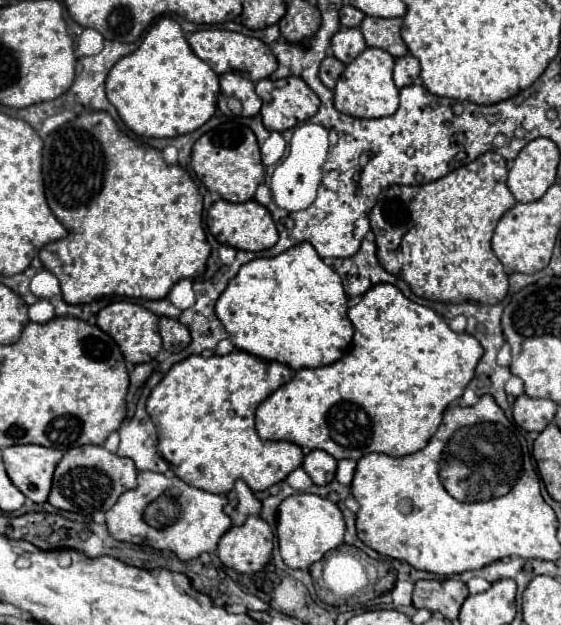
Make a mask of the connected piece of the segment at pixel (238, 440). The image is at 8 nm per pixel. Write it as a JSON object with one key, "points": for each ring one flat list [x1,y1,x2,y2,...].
{"points":[[235,350,227,356,209,356,203,358,193,354,175,366,163,376,163,380,153,388,147,400,147,412,161,432,161,440,157,444,157,452,171,464,173,472,187,480,189,486,213,492,213,494,227,494,233,490,235,480,245,480,253,492,267,490,269,486,283,482,289,472,301,466,303,450,291,442,265,442,257,436,255,430,255,408,263,402,271,392,293,378,293,370,281,362,269,362,257,358,249,352]]}

